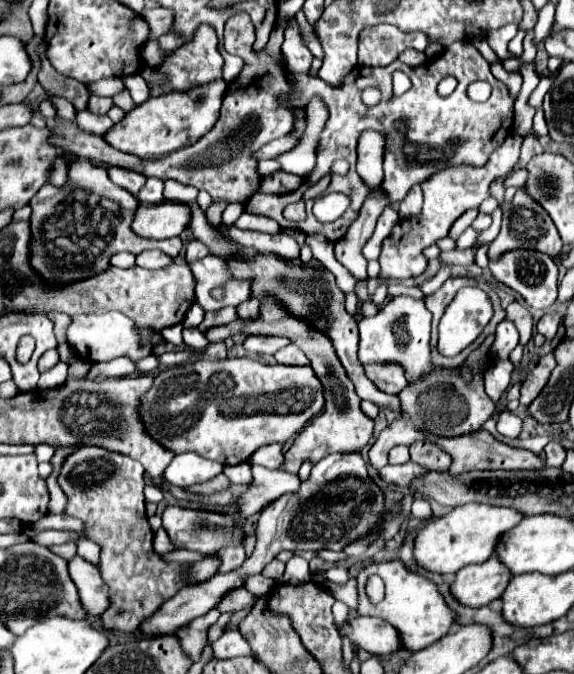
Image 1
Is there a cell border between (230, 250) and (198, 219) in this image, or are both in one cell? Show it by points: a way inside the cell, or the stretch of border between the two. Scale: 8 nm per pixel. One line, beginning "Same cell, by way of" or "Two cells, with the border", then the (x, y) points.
Same cell, by way of (212, 234)

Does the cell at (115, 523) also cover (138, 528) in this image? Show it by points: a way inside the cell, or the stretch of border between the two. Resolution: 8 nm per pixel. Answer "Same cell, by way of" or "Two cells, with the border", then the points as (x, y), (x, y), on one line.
Same cell, by way of (127, 525)

